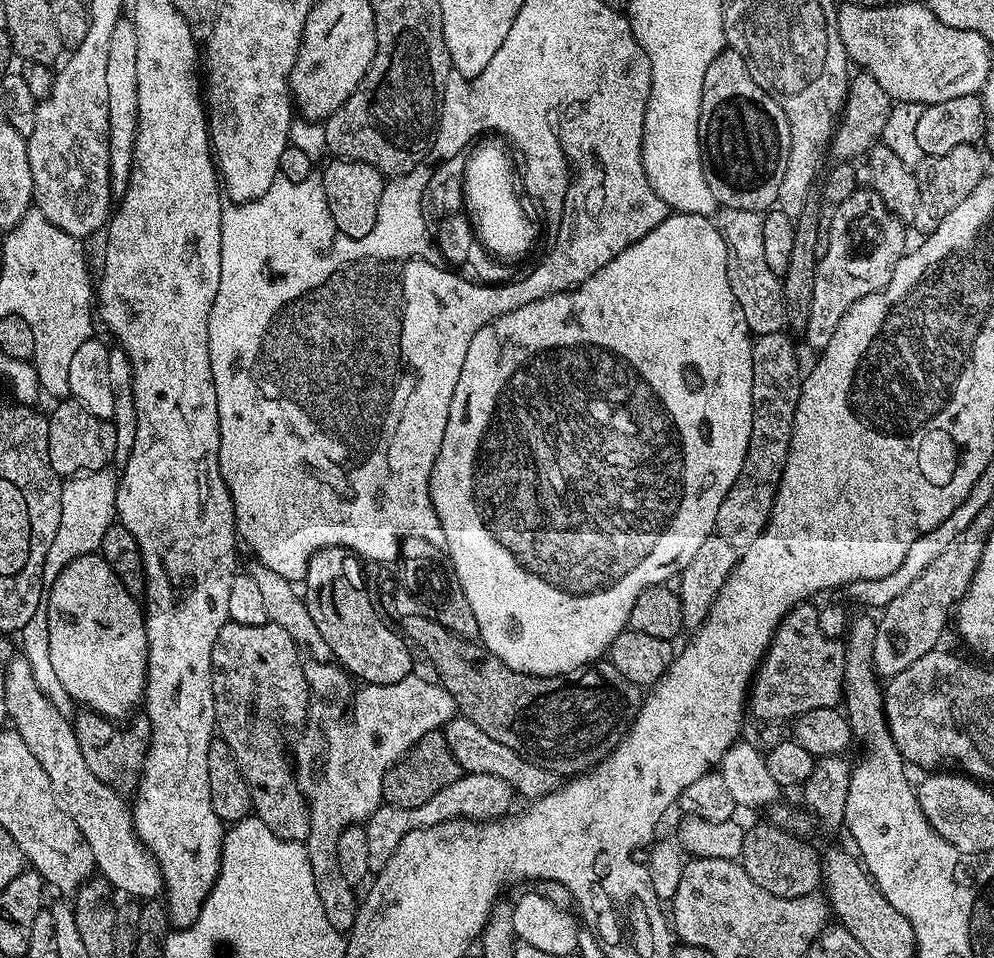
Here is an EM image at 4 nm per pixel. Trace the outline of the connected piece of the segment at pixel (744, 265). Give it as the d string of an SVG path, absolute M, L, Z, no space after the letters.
M721 207L714 216L714 223L726 242L730 290L734 290L738 306L742 306L742 314L746 314L746 326L753 337L774 334L781 331L786 324L784 286L781 277L776 276L774 270L770 270L770 265L766 263L762 243L763 221L763 215L754 210L734 210L725 207Z

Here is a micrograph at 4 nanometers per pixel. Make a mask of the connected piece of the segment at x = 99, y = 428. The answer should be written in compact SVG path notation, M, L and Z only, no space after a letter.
M64 398L48 416L50 466L61 478L107 469L116 459L116 431L111 420L103 420L71 398Z

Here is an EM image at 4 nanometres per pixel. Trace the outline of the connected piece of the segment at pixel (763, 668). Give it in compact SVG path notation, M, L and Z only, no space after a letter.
M805 602L797 604L796 607L789 610L788 613L782 618L782 622L778 626L778 630L774 634L774 638L770 642L768 652L764 655L763 660L760 662L760 667L756 669L755 676L752 677L752 687L750 689L750 695L748 698L747 707L760 720L768 720L764 722L776 722L772 720L788 720L791 721L793 718L806 714L810 710L824 709L824 708L835 708L843 699L843 682L844 682L844 649L837 641L831 636L827 636L826 633L820 628L820 608L814 606L813 603Z

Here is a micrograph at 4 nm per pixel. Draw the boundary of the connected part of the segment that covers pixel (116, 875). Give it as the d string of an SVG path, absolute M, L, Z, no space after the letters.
M23 654L15 656L4 668L7 719L22 742L30 746L30 754L38 758L38 766L46 770L46 778L50 778L50 786L62 810L74 818L74 826L78 826L78 830L82 830L82 838L90 842L95 871L117 893L125 892L122 893L125 897L141 901L159 897L164 890L162 870L152 857L152 851L138 838L136 827L132 824L129 801L94 778L90 766L86 766L82 759L82 750L78 750L73 721L60 714L49 698L43 696L27 658Z

